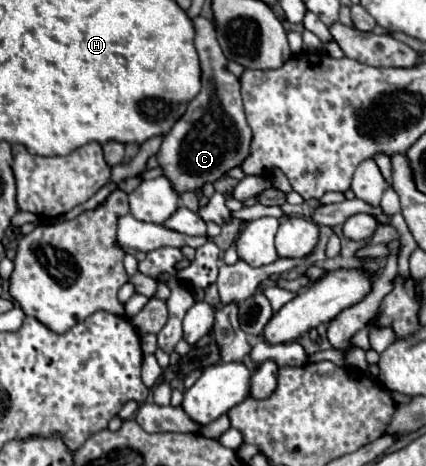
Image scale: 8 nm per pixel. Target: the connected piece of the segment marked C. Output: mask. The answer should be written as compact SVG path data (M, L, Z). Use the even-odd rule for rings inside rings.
M195 17L193 27L195 49L201 61L201 91L189 103L185 115L171 127L157 153L159 165L165 169L165 177L173 183L179 195L225 177L231 167L241 165L241 161L249 155L251 143L251 129L243 113L239 79L227 69L227 57L215 39L215 27L211 19L205 17Z

